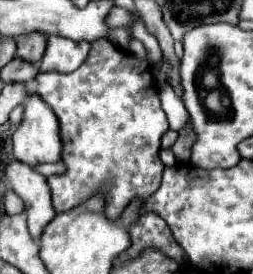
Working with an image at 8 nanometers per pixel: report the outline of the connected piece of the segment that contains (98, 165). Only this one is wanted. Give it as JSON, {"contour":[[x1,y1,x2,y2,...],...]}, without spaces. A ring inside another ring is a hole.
{"contour":[[99,39,91,43,91,51,87,61,73,73,37,73,35,77,35,93,53,109,61,125,63,151,61,159,67,165,67,173,59,177,49,177,53,207,57,213,69,211,75,205,83,203,87,197,103,189,107,181,111,185,105,189,107,197,107,217,117,219,123,207,131,201,131,197,147,199,161,185,163,163,159,159,159,143,161,135,169,129,165,111,161,109,157,87,149,71,141,71,131,65,131,55,119,47,115,47,109,39]]}

